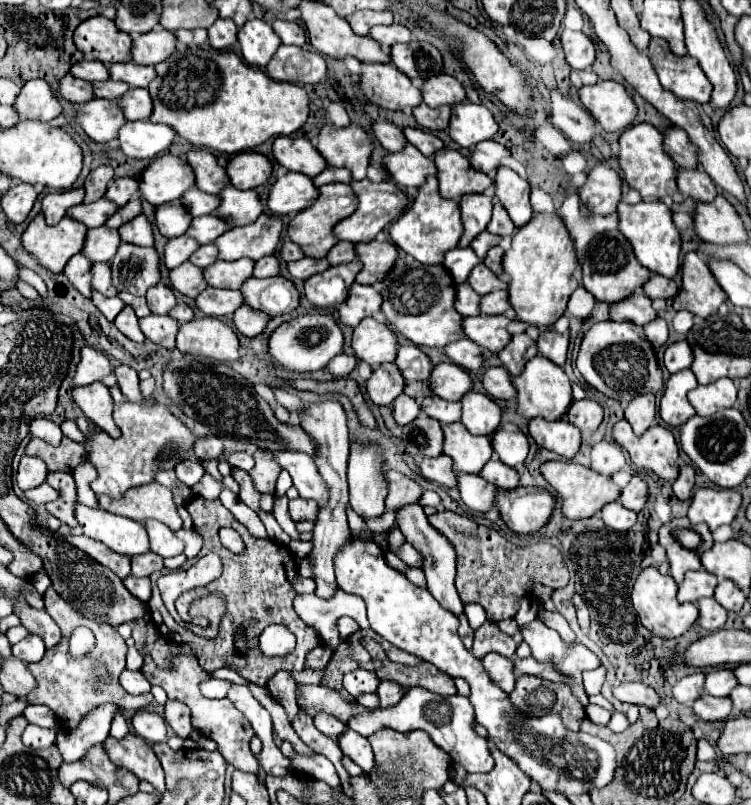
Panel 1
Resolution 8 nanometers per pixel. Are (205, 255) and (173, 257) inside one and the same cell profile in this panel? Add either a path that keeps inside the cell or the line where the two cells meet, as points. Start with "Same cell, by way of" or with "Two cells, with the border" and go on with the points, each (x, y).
Two cells, with the border (189, 261), (190, 256), (192, 256), (192, 254), (194, 254), (194, 252), (196, 252), (196, 250), (198, 250), (198, 248), (200, 248), (201, 245)

